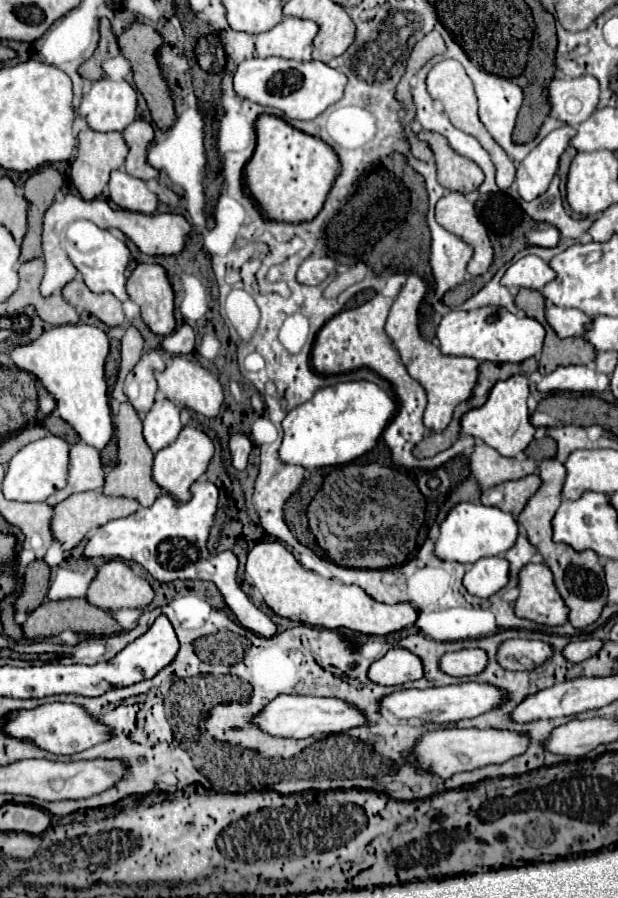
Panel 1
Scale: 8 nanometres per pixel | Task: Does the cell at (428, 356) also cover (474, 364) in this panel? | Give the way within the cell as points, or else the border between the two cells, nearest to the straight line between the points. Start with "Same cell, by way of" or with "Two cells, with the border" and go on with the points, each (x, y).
Same cell, by way of (450, 362)

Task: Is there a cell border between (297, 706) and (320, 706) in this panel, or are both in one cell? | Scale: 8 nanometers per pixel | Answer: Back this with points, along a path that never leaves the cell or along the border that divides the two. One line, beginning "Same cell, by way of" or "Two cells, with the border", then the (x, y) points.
Same cell, by way of (309, 703)

